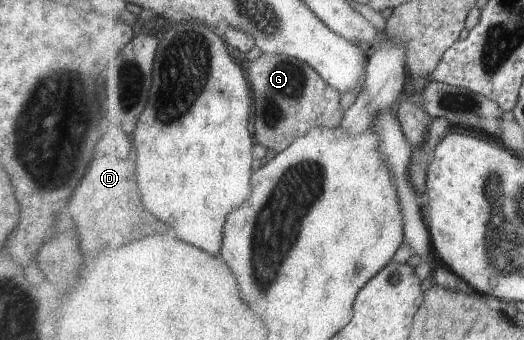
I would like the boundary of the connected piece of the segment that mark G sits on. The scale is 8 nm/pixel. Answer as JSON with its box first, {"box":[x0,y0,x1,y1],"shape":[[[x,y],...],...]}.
{"box":[248,53,344,152],"shape":[[[263,53],[248,68],[252,90],[257,98],[255,136],[267,150],[283,152],[312,128],[342,126],[344,114],[341,93],[331,86],[310,64],[289,55]]]}

